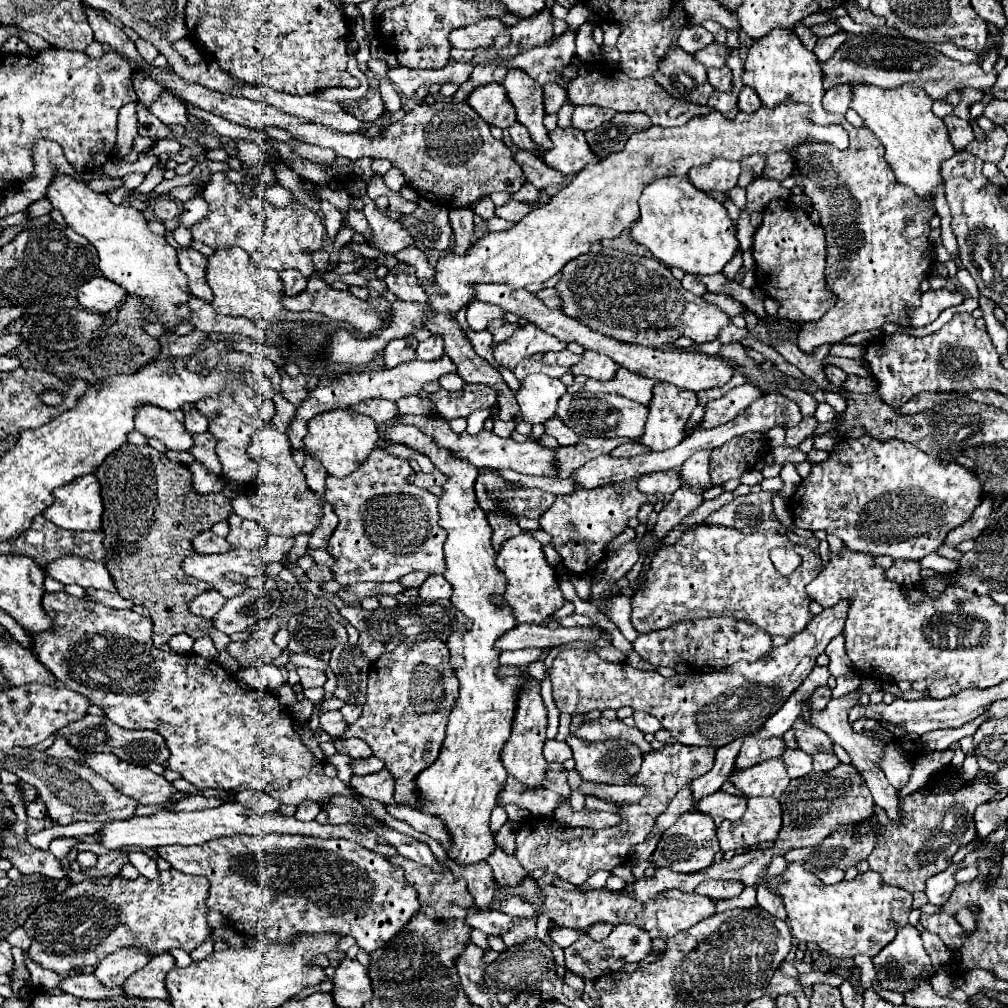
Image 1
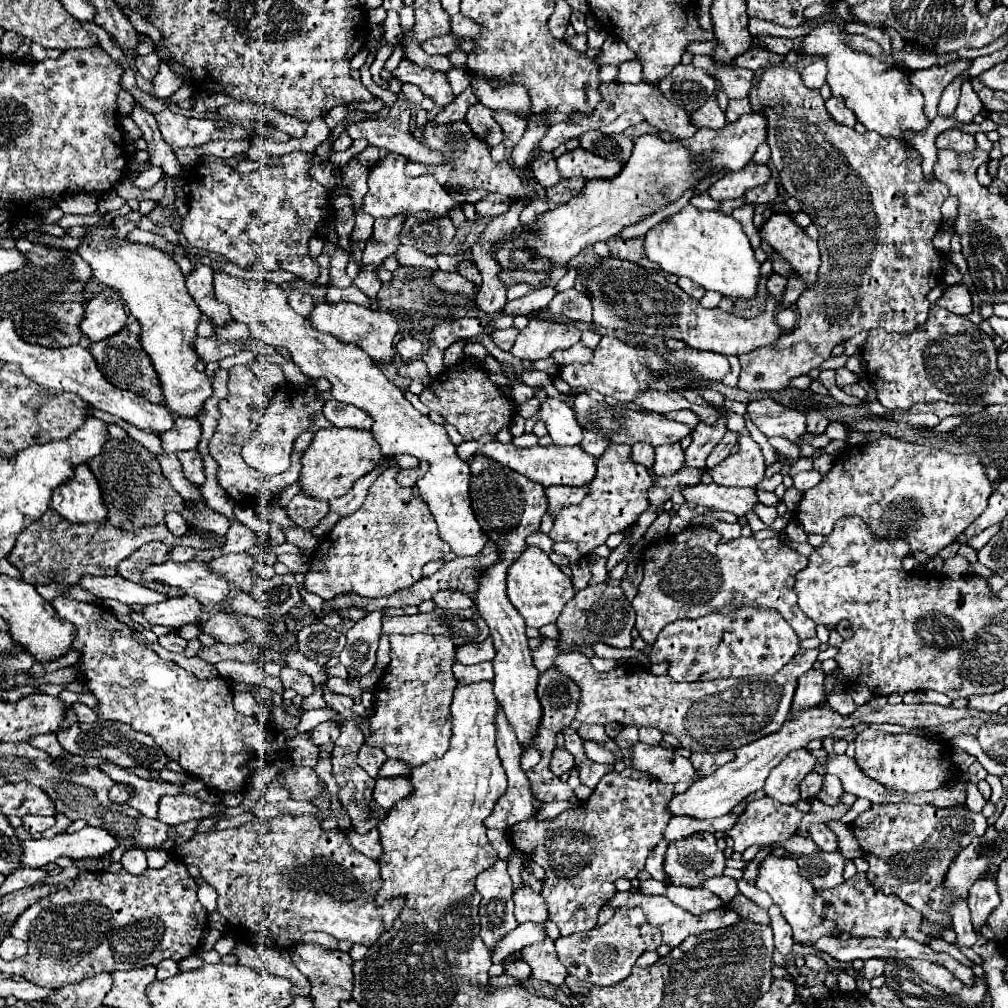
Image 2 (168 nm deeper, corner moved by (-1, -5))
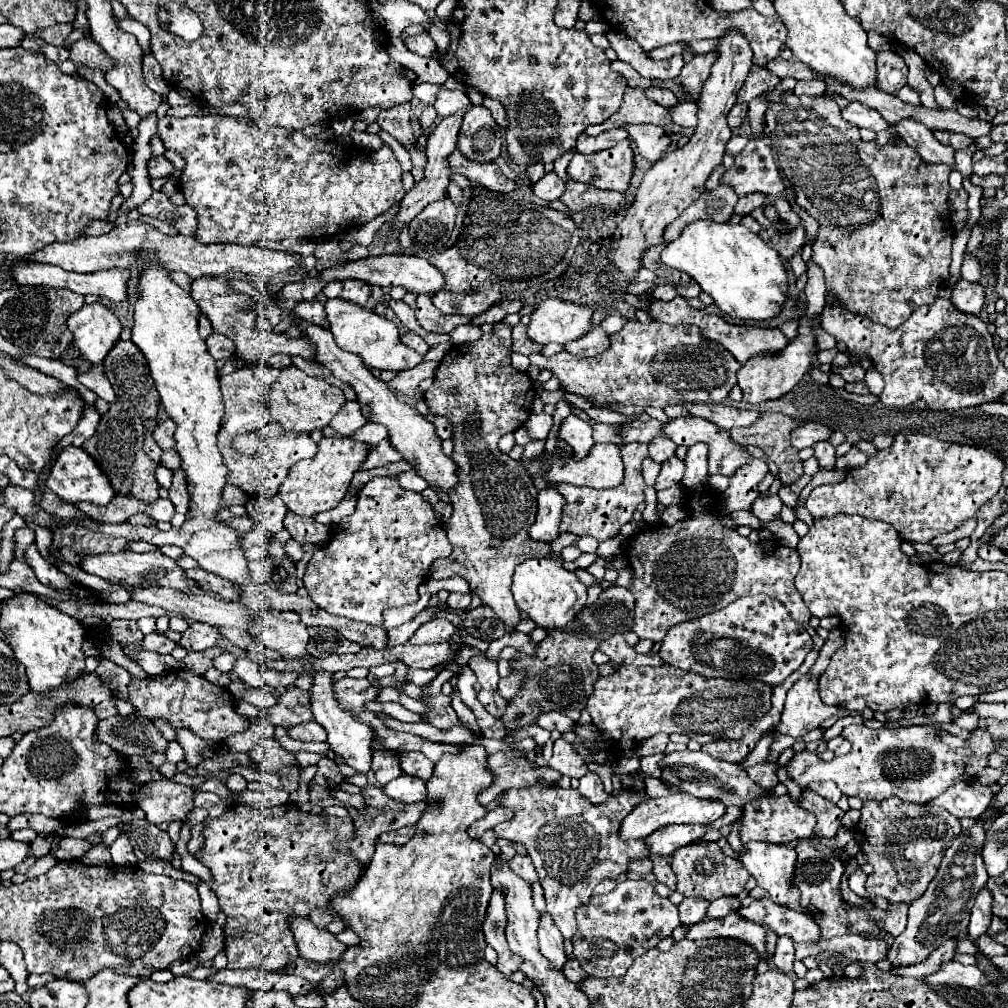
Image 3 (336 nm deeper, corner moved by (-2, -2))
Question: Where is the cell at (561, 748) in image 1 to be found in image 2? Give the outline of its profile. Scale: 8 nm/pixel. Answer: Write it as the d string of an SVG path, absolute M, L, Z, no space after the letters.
M563 747L553 751L553 757L551 757L551 769L553 769L553 773L563 775L565 771L569 771L573 767L575 767L575 763L573 763L573 755L571 753L567 753Z

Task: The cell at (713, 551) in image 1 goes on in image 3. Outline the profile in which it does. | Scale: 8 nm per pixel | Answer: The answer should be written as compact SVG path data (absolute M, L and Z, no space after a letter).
M702 444L690 446L684 462L686 462L686 474L684 474L684 478L682 478L682 486L684 486L686 498L688 498L688 500L686 500L686 514L688 514L688 516L686 516L680 524L674 524L674 526L660 526L660 524L658 524L658 526L652 526L652 528L638 528L638 530L626 540L624 554L626 554L626 558L628 558L628 566L632 568L632 586L630 586L630 592L632 592L634 598L636 598L636 604L634 604L634 628L632 628L632 632L636 632L638 638L648 638L648 640L652 640L652 642L662 642L664 636L666 636L666 632L668 632L672 626L682 624L682 622L688 622L688 620L694 620L694 618L700 618L700 616L710 614L710 612L716 612L716 610L724 608L726 604L732 604L734 600L738 600L738 598L742 598L742 596L750 596L750 594L768 594L768 596L774 596L774 598L778 598L778 600L788 608L788 612L792 614L792 618L794 618L798 624L808 622L812 614L810 614L808 606L804 604L800 592L794 588L794 578L796 578L798 568L800 568L798 552L792 550L792 548L786 548L786 546L782 546L782 544L776 544L776 554L764 554L762 548L752 548L752 544L750 544L748 538L740 536L734 528L728 528L728 526L722 524L722 520L712 512L717 511L712 510L712 508L717 509L718 507L713 507L717 502L712 502L712 500L714 500L714 494L712 494L712 488L710 488L710 484L708 484L708 478L710 478L710 476L708 476L708 454L706 454L706 446L702 446Z

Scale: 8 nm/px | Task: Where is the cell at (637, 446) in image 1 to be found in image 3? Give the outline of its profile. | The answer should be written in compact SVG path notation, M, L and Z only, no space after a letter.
M658 436L658 438L654 438L654 442L650 442L650 458L654 462L664 462L664 460L676 456L676 448L678 446L670 438Z

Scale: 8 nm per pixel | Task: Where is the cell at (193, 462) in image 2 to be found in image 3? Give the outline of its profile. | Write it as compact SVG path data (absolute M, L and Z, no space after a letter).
M176 470L172 476L172 486L168 490L168 498L172 500L176 514L172 516L170 524L182 524L186 518L186 506L188 506L188 494L186 494L186 478L182 478L182 470Z

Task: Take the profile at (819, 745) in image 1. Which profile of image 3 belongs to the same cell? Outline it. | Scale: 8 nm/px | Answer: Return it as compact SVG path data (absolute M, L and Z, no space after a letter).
M978 780L958 782L950 786L944 794L928 802L929 806L946 808L956 818L978 818L994 802L994 792L988 786L982 786Z

